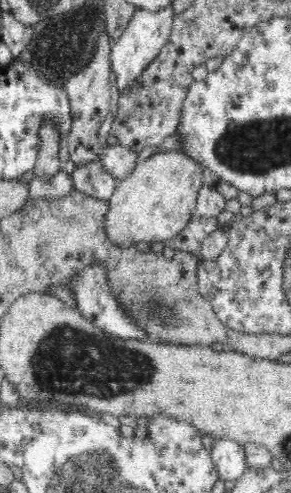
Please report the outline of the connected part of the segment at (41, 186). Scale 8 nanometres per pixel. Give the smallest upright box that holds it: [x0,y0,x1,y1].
[28,170,74,202]

